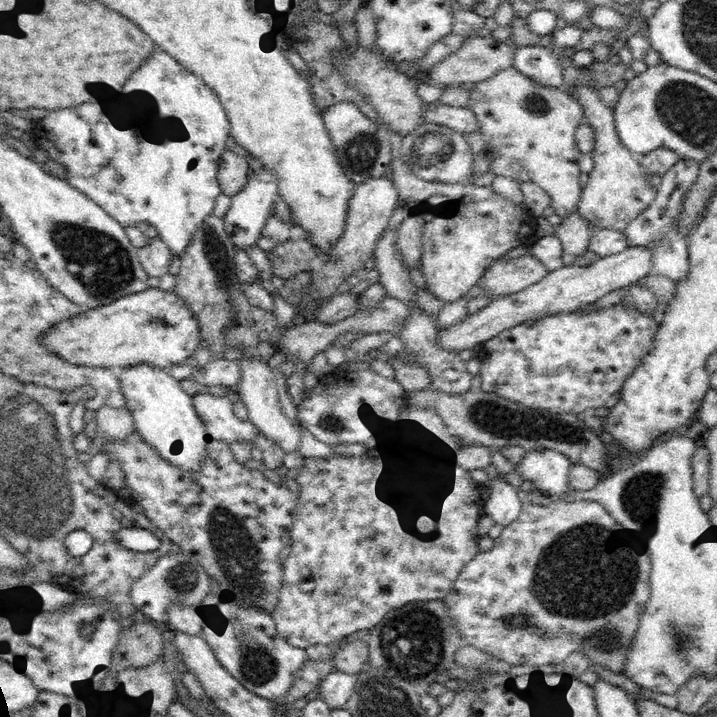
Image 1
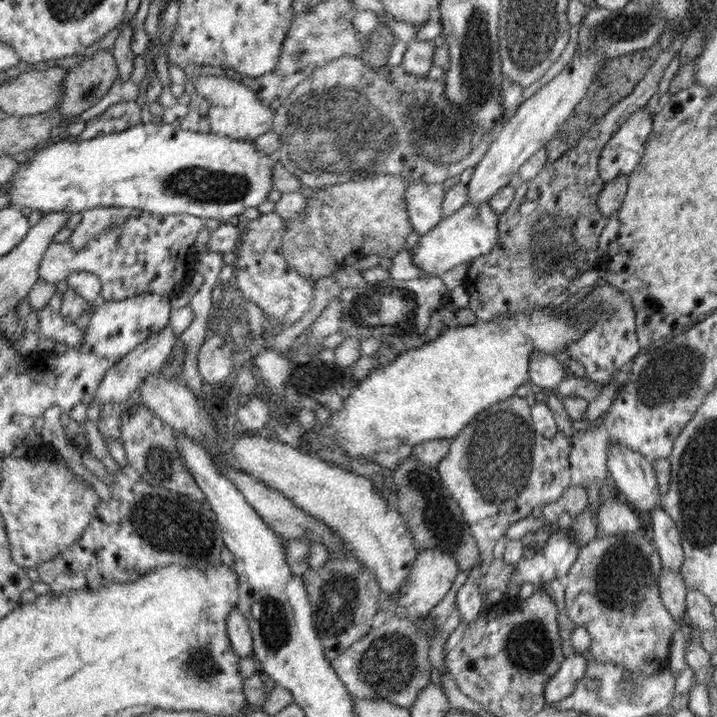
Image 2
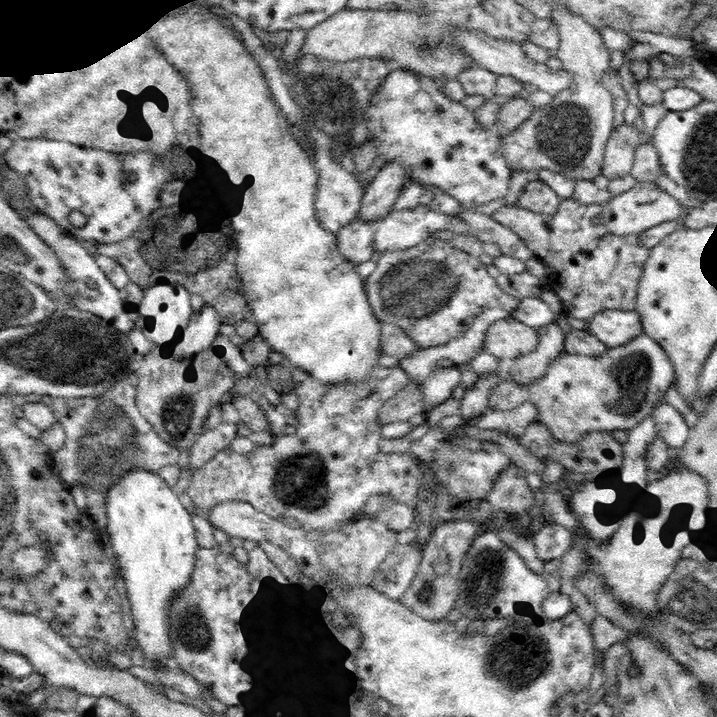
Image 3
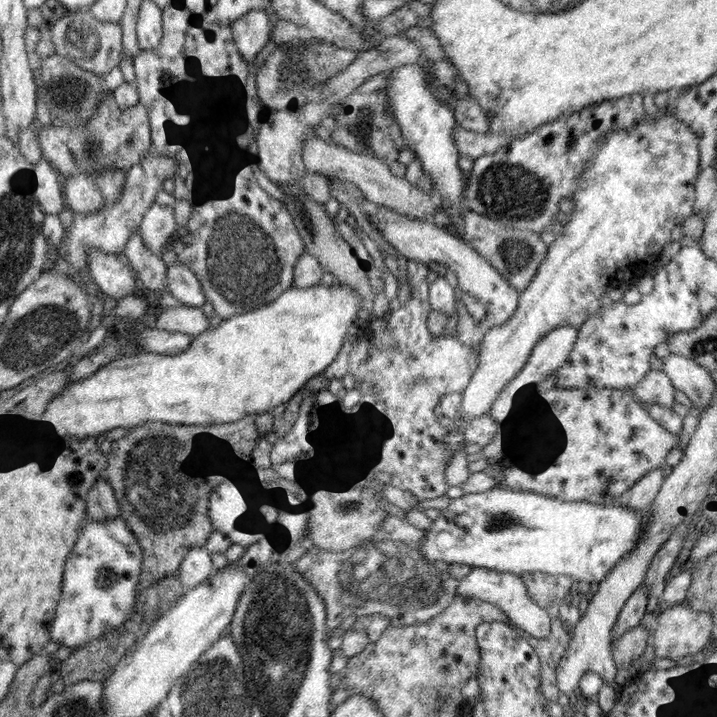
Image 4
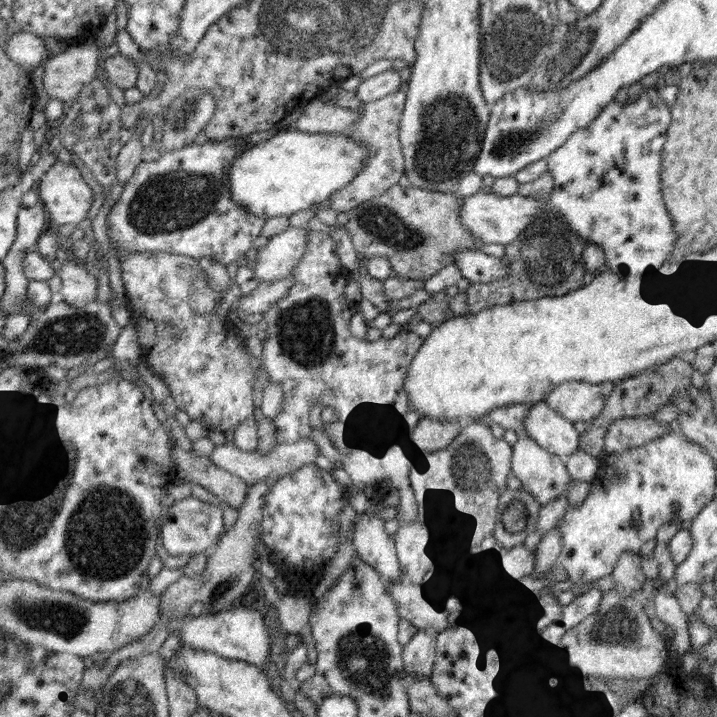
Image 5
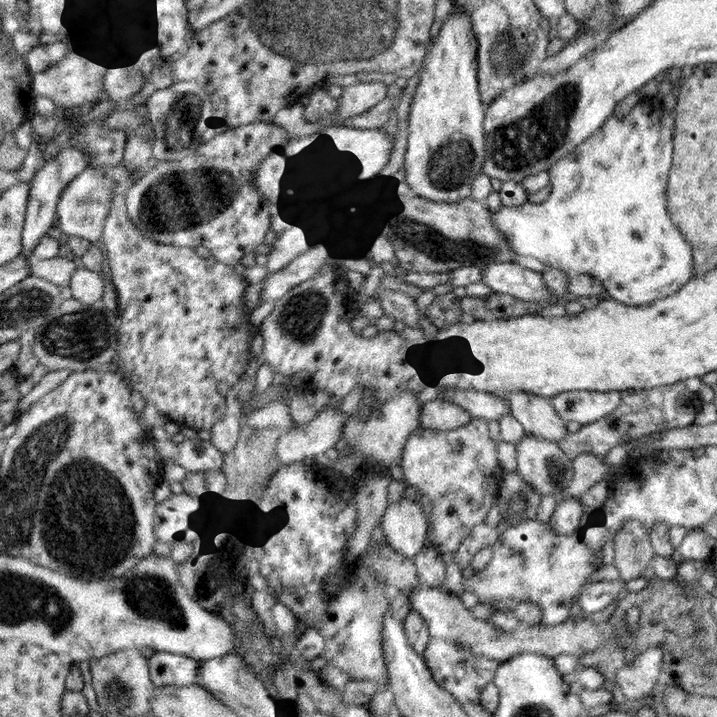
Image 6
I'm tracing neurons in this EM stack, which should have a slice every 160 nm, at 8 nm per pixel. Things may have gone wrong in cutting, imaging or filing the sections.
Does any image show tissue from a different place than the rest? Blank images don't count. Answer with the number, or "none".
none

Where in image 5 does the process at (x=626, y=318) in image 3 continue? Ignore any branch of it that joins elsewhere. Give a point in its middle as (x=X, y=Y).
(x=419, y=656)

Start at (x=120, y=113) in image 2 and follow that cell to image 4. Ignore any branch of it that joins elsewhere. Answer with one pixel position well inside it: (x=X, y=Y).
(x=662, y=561)

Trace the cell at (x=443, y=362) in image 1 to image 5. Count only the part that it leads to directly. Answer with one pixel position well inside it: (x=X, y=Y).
(x=254, y=468)

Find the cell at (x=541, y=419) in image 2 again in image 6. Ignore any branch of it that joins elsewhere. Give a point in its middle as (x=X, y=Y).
(x=542, y=464)

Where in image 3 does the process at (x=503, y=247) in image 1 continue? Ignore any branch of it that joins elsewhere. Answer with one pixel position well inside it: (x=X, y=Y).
(x=435, y=292)

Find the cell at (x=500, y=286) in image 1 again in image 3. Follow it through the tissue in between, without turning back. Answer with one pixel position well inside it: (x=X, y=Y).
(x=509, y=337)

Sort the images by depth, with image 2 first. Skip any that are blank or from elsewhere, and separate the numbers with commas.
2, 4, 3, 5, 6, 1

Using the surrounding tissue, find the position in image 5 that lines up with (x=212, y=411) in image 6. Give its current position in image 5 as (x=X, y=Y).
(x=227, y=415)

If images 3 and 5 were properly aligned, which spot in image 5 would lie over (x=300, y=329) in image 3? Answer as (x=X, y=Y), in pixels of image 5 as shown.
(x=451, y=356)

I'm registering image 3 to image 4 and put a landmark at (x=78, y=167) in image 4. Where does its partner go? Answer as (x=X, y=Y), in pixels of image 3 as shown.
(x=503, y=122)

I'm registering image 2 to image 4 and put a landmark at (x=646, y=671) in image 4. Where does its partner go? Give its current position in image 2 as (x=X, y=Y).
(x=84, y=57)

